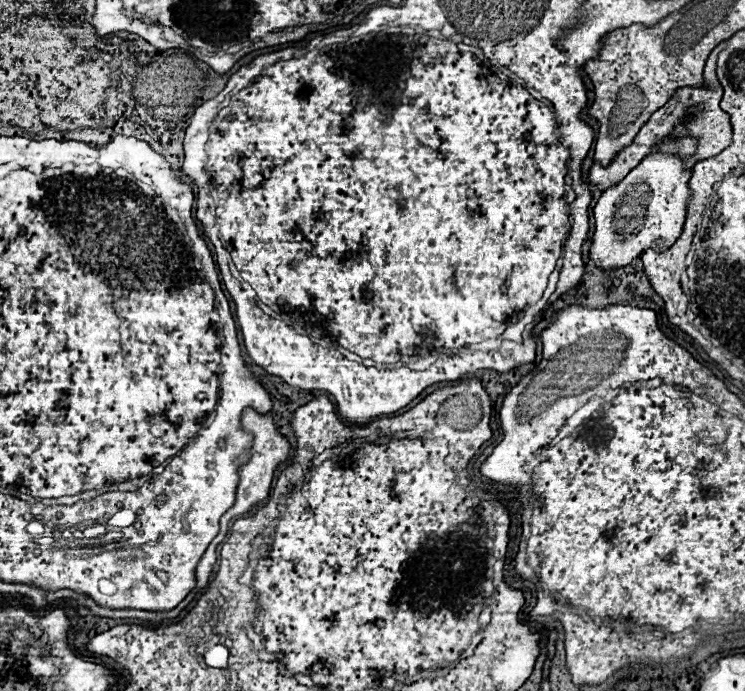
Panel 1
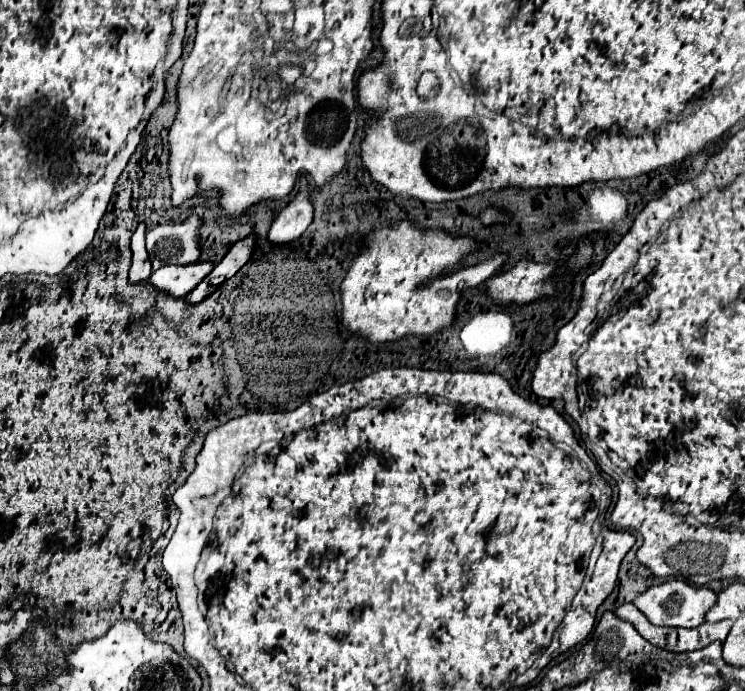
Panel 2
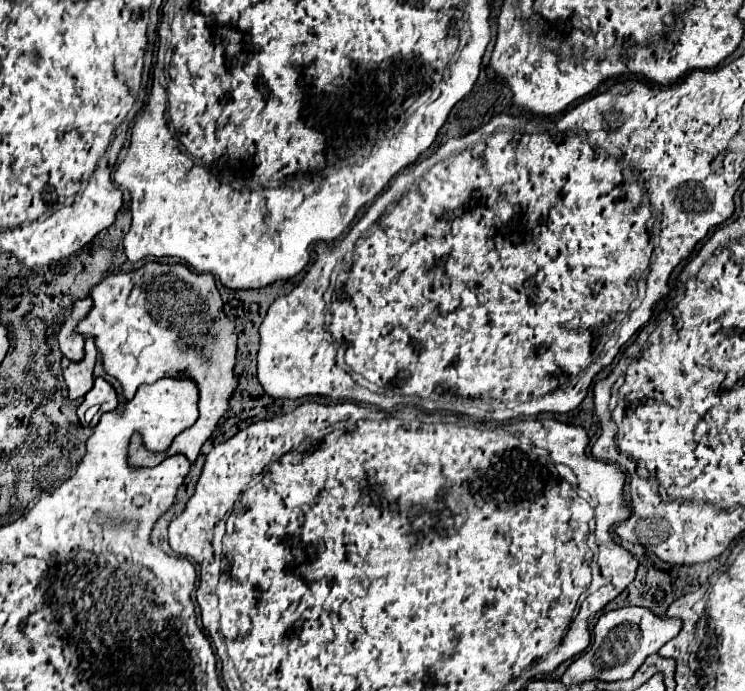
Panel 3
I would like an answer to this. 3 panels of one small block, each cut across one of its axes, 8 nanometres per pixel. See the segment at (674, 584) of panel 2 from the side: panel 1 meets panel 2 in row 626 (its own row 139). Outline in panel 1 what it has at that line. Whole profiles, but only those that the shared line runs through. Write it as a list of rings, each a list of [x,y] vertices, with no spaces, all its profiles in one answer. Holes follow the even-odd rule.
[[[692,138],[662,142],[656,146],[656,152],[644,158],[642,164],[636,166],[620,184],[602,192],[598,204],[594,206],[596,232],[590,246],[590,260],[594,266],[604,272],[614,272],[634,262],[648,248],[658,246],[662,252],[678,240],[686,218],[686,202],[690,198],[690,172],[682,168],[682,160],[676,154],[690,156],[694,150],[696,140]]]

